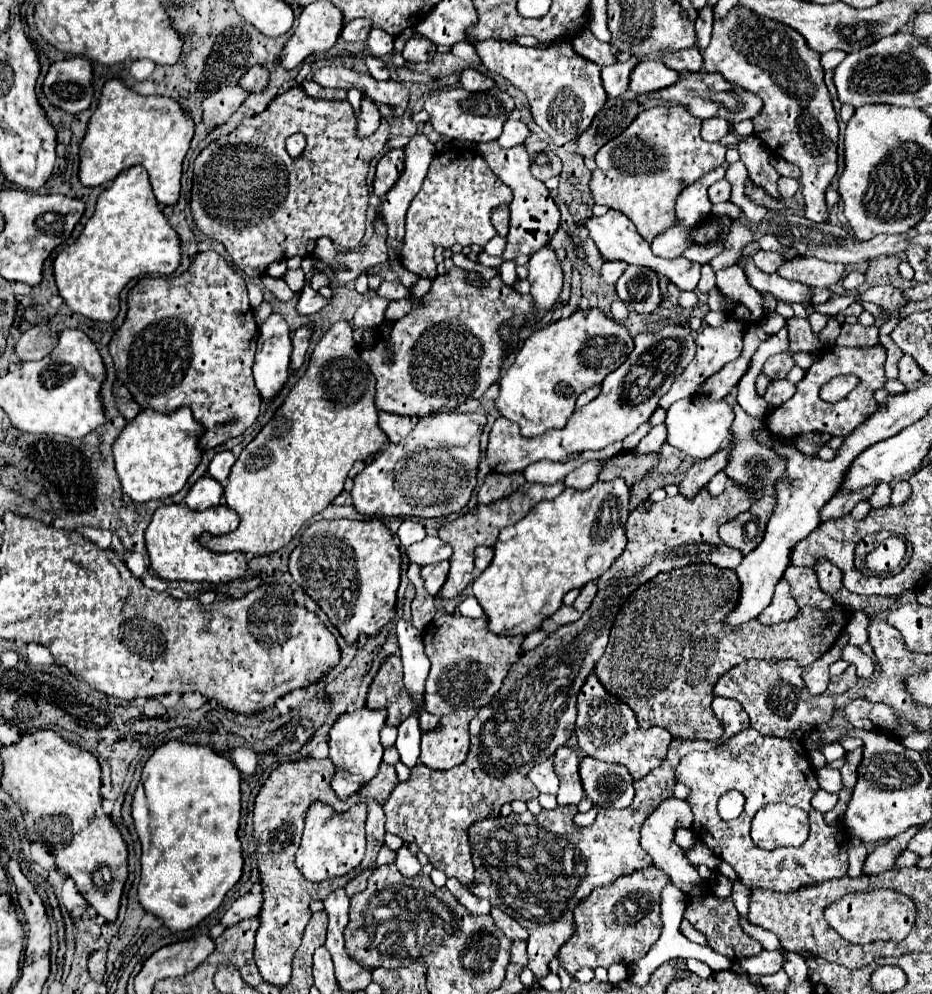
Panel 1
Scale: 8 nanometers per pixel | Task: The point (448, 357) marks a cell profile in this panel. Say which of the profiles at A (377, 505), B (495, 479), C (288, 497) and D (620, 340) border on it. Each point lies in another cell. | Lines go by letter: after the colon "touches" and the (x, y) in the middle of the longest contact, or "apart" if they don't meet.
A: touches (435, 413)
B: apart
C: touches (373, 376)
D: touches (502, 372)

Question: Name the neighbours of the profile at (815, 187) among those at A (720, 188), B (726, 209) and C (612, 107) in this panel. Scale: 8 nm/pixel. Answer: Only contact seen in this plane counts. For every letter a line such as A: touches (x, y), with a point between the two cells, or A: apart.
A: apart
B: apart
C: apart

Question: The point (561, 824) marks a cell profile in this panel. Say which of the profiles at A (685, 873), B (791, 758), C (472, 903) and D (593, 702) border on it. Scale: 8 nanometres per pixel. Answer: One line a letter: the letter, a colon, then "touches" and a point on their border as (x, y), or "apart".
A: touches (641, 825)
B: touches (707, 750)
C: touches (480, 896)
D: touches (656, 766)

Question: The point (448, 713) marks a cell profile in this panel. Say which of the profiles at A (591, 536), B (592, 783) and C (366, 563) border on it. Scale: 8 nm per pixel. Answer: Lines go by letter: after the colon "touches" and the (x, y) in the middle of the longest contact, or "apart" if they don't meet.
A: touches (499, 635)
B: apart
C: apart

